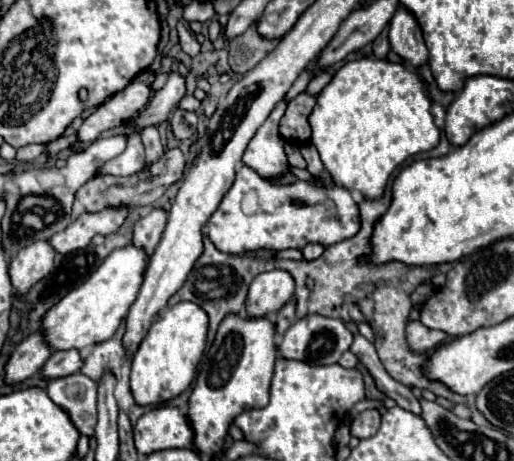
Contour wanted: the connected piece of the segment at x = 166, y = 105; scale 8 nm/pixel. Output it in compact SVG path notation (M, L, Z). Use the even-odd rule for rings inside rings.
M171 72L167 84L153 94L147 110L137 118L135 124L139 128L161 124L167 118L167 114L177 106L177 102L185 96L185 92L185 76L181 76L179 72Z

